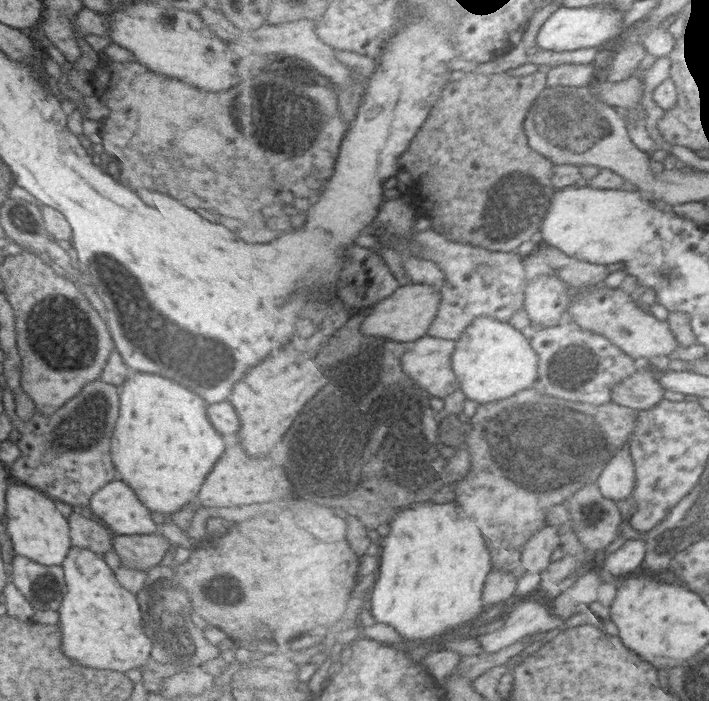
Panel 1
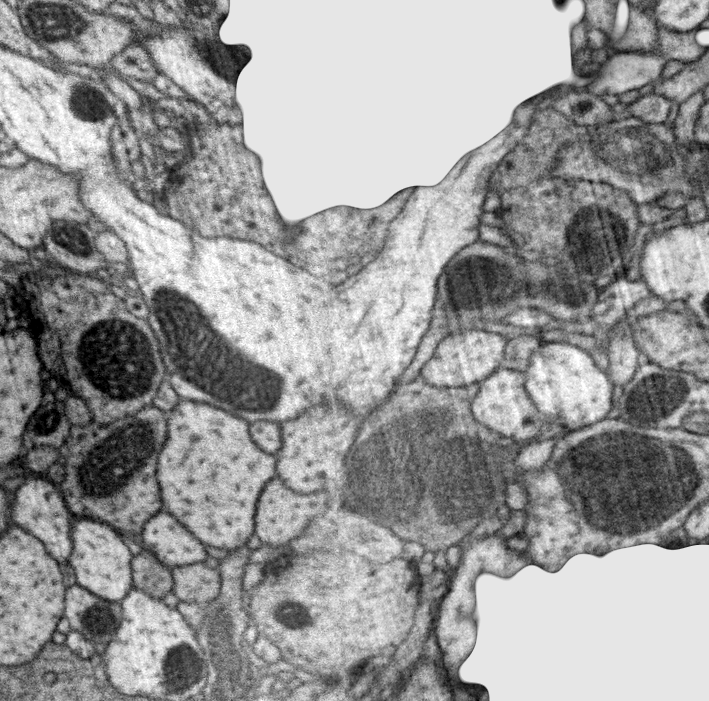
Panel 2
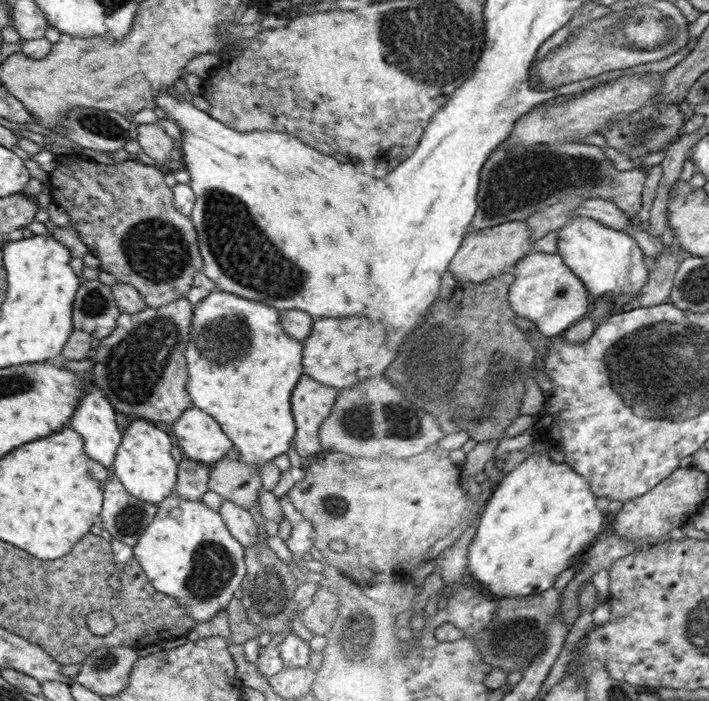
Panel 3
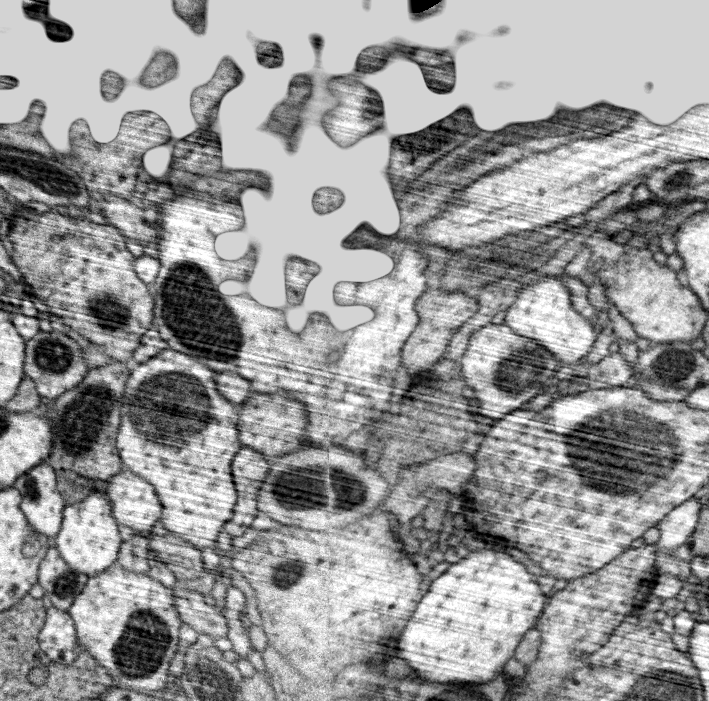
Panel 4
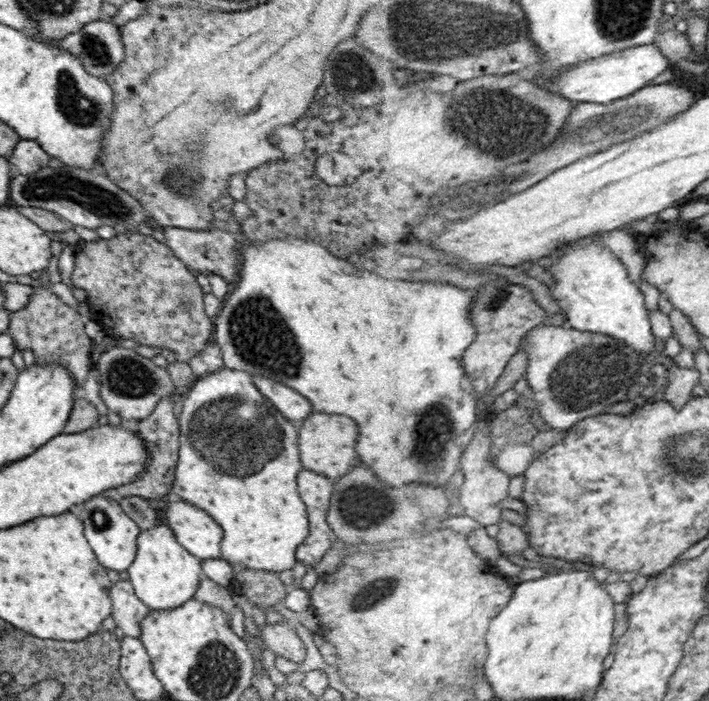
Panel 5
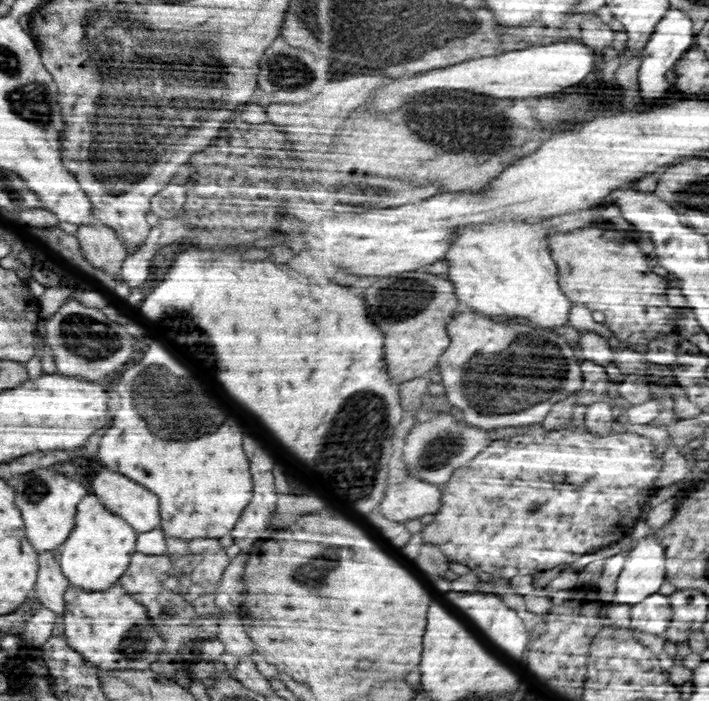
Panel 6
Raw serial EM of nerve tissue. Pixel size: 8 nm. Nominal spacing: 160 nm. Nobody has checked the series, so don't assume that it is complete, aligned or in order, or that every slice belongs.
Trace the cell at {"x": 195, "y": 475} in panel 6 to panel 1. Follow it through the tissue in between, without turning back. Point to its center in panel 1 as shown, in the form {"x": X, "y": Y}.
{"x": 163, "y": 445}

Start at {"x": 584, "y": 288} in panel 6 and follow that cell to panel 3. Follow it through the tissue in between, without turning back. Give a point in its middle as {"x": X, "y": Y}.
{"x": 706, "y": 226}

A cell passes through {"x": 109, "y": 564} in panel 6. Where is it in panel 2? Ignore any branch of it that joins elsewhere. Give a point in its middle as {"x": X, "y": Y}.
{"x": 101, "y": 562}

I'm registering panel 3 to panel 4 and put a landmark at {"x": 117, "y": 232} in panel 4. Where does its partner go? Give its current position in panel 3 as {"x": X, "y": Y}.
{"x": 157, "y": 172}

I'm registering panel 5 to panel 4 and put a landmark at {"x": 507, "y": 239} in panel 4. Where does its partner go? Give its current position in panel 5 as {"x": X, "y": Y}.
{"x": 571, "y": 246}

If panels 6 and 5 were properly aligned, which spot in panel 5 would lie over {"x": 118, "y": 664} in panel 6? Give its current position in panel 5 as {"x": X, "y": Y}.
{"x": 192, "y": 695}

